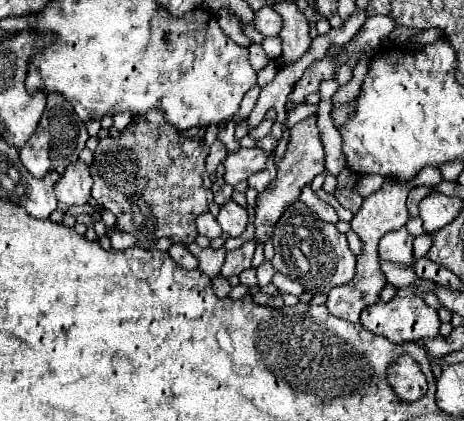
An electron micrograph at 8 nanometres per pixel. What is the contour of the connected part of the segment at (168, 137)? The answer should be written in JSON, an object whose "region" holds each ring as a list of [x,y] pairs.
{"region":[[[146,112],[146,116],[138,116],[136,120],[138,126],[134,132],[124,130],[120,138],[104,138],[94,150],[94,160],[90,164],[90,174],[94,178],[92,196],[116,216],[116,226],[120,230],[134,234],[142,242],[162,236],[172,238],[176,244],[194,242],[198,235],[194,220],[204,214],[212,202],[212,190],[206,188],[202,180],[208,146],[202,140],[186,138],[168,124],[162,124],[162,112]]]}

